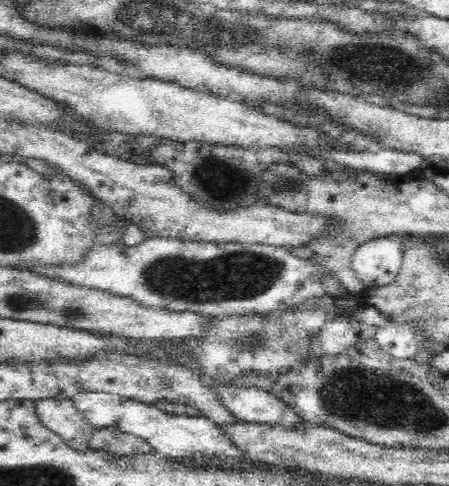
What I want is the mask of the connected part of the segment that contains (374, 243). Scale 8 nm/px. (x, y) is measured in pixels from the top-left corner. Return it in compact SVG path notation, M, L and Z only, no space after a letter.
M379 237L362 243L352 256L352 269L366 290L387 287L395 279L395 274L403 264L400 241L403 237Z

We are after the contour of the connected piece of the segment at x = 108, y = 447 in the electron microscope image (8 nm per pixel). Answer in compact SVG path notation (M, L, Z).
M116 427L95 428L88 445L91 452L104 452L116 457L153 452L148 443Z

